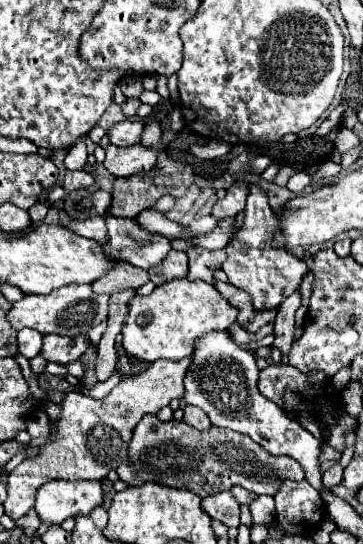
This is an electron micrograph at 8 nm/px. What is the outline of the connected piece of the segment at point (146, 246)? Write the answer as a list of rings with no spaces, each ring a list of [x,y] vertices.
[[[104,218],[110,237],[110,243],[104,246],[104,254],[111,259],[130,261],[132,265],[148,269],[172,249],[170,239],[140,229],[135,218]]]

